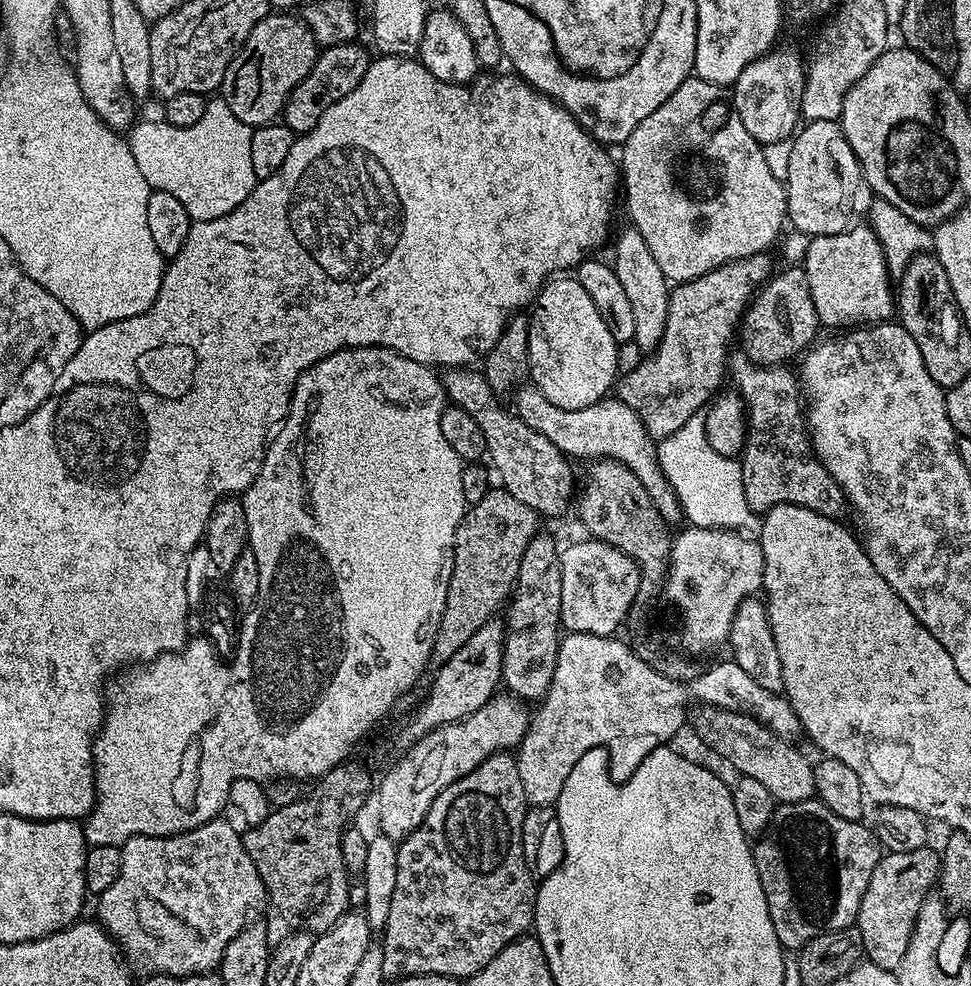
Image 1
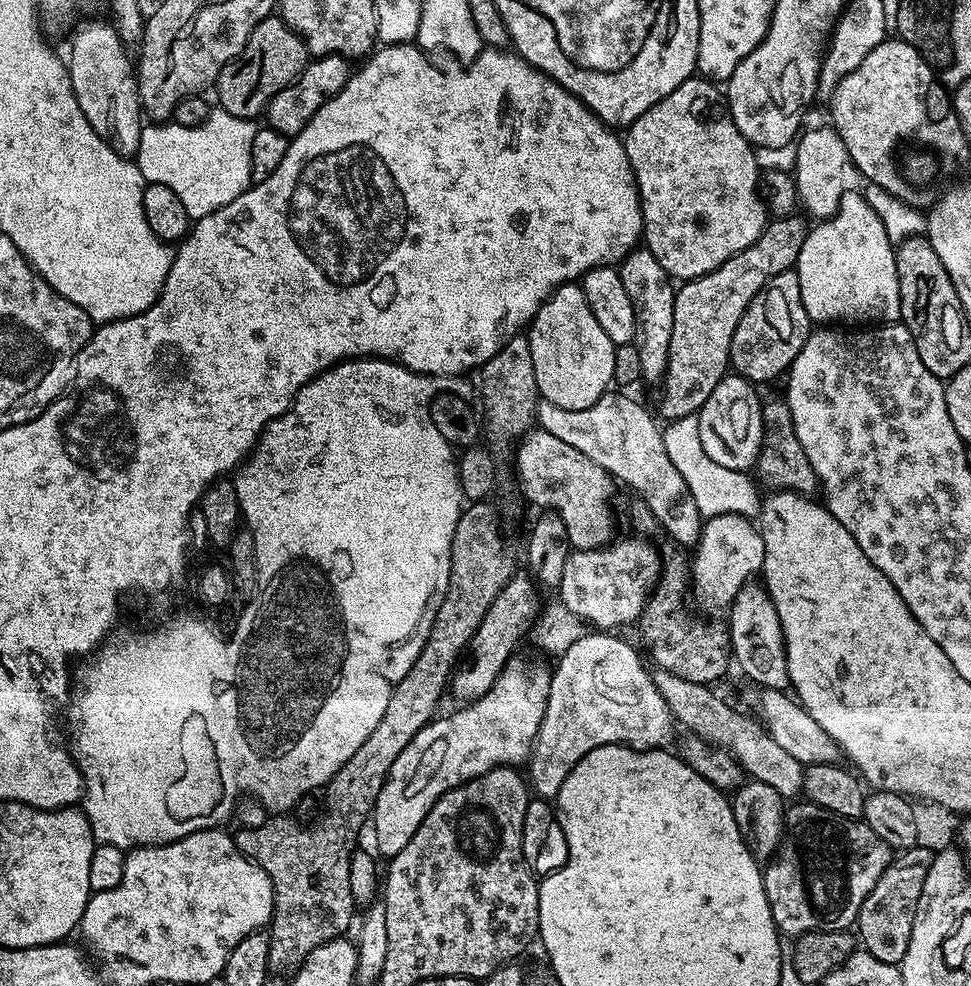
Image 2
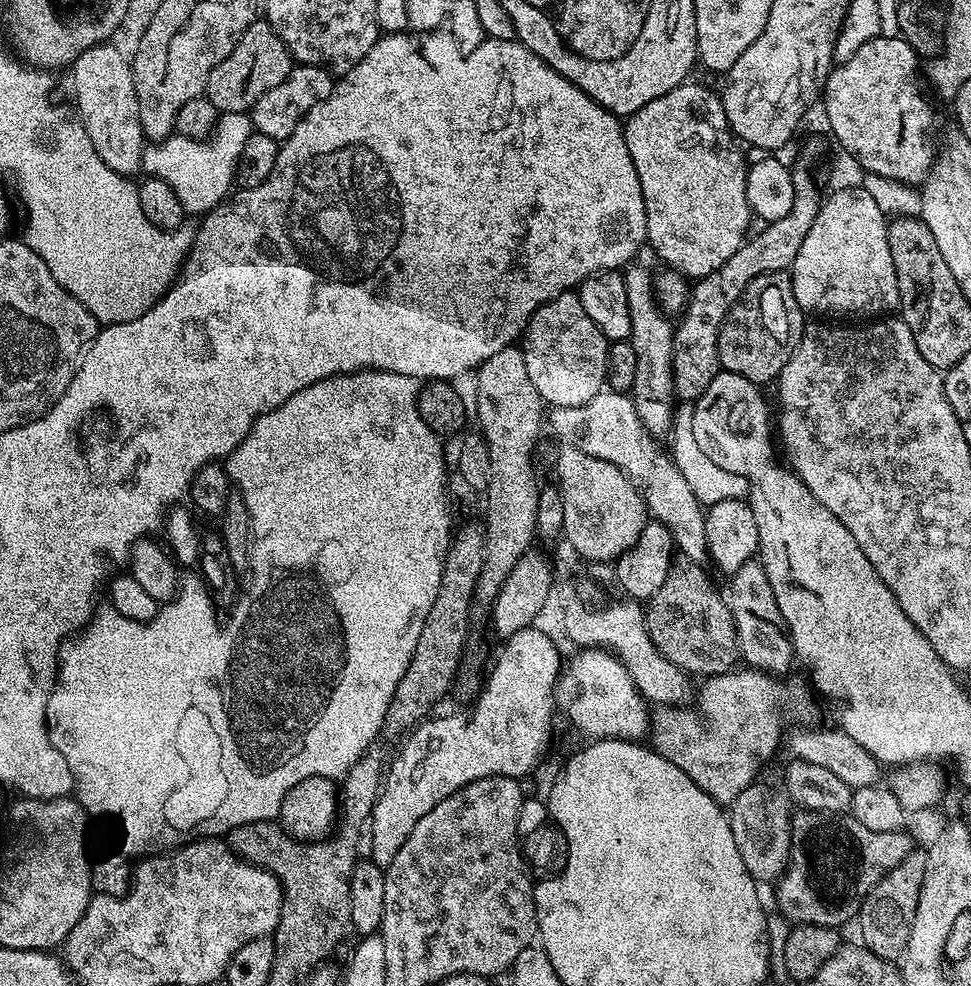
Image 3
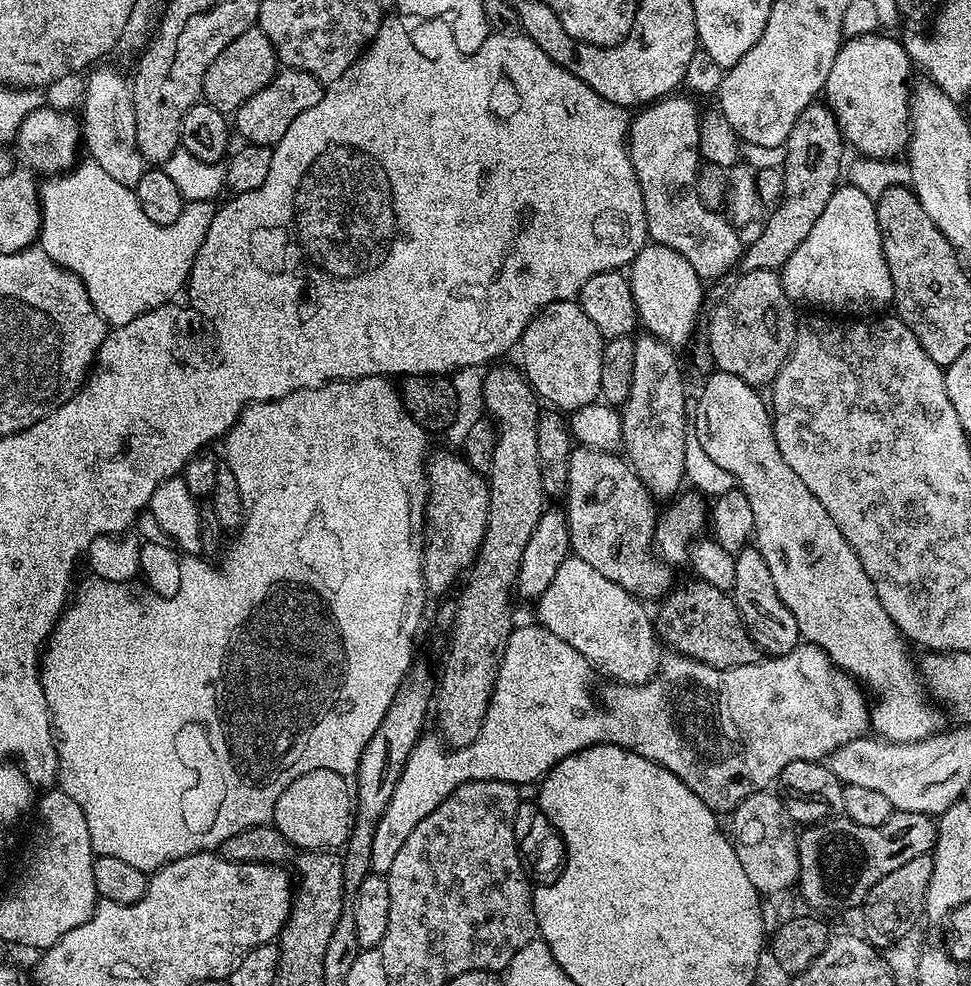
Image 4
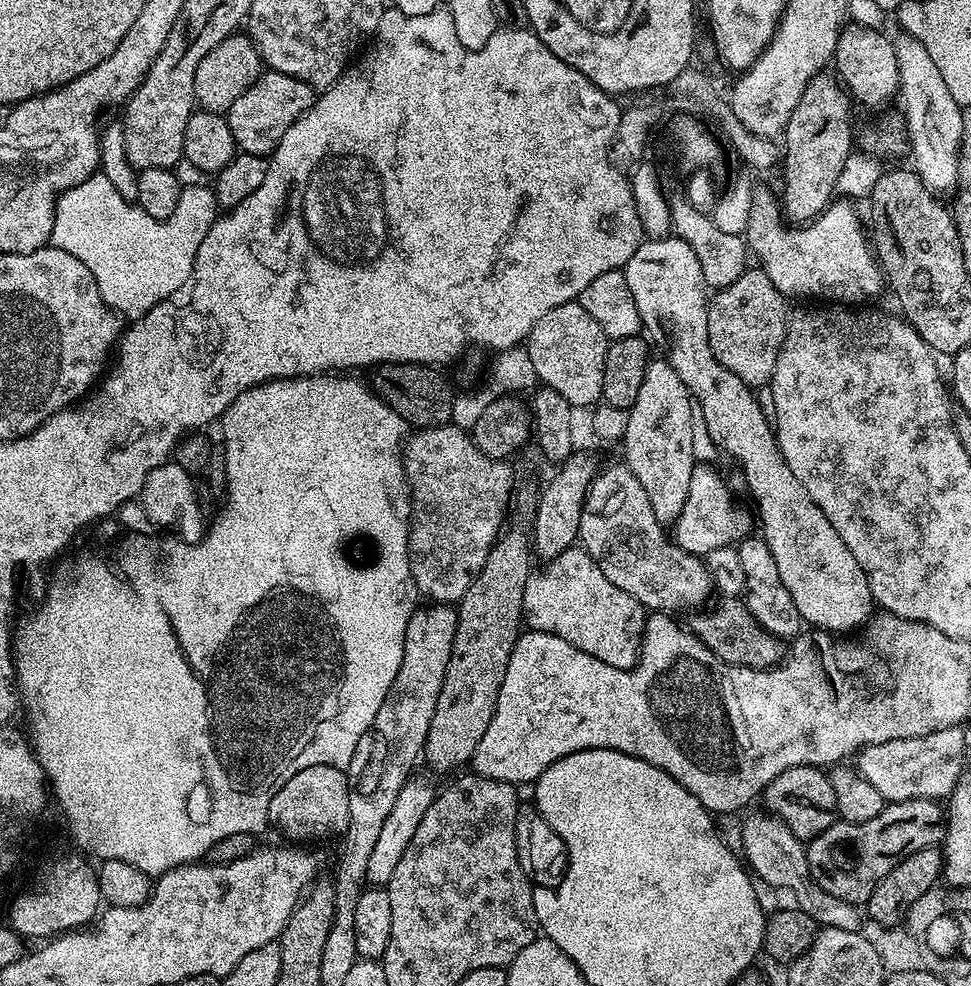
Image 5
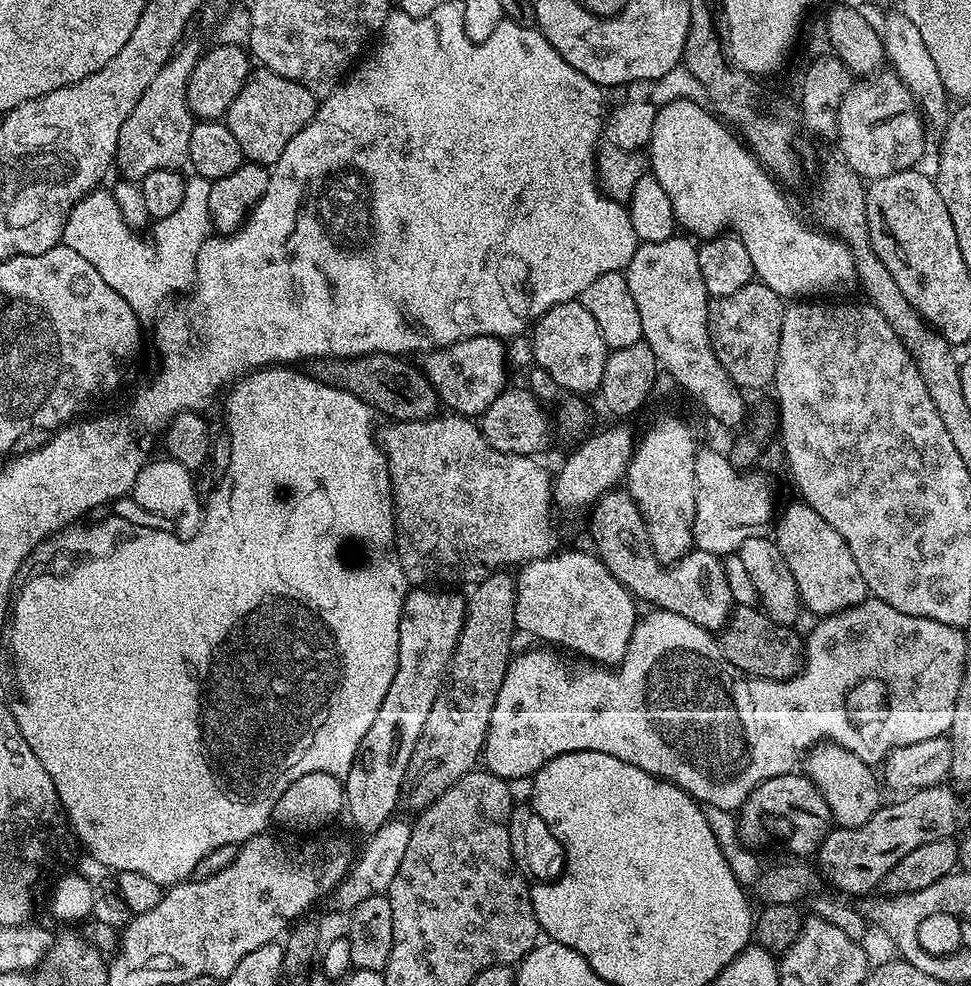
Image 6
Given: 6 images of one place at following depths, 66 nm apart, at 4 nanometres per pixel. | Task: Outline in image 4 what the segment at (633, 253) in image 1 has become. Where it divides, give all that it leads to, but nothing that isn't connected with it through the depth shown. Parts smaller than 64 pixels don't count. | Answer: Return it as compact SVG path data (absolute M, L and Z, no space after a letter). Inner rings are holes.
M653 334L644 335L635 337L634 382L630 384L630 394L622 405L622 448L653 497L672 498L681 491L680 483L683 485L686 480L684 439L690 434L690 400L688 404L677 349Z

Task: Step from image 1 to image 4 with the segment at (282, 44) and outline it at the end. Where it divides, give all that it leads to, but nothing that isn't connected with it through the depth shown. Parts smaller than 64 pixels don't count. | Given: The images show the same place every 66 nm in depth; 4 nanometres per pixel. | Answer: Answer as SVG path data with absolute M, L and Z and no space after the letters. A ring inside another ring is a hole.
M258 26L247 28L238 34L238 38L234 38L234 42L230 42L230 46L226 46L226 50L222 50L222 54L218 54L218 58L214 58L214 62L210 62L204 75L203 99L219 112L235 113L246 98L254 98L258 90L265 88L275 78L277 71L276 51L270 38L266 38Z

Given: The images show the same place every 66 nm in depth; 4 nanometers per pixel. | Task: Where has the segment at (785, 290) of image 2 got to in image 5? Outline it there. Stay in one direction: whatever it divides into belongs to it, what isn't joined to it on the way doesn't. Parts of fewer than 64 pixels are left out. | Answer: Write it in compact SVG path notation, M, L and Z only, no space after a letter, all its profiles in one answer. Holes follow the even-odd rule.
M752 267L709 299L708 341L714 358L718 358L730 374L742 378L749 388L760 390L774 374L774 366L786 338L790 307L789 301L774 286L774 282L770 282L764 269Z

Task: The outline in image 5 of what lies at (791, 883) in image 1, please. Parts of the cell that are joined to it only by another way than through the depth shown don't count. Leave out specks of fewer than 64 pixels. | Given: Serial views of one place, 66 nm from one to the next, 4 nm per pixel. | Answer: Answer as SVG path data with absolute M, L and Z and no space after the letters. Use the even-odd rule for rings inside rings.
M897 800L885 803L878 818L870 822L831 824L822 834L807 841L810 880L826 894L860 906L870 898L876 883L898 862L918 854L918 850L937 847L945 835L945 809L935 800Z

